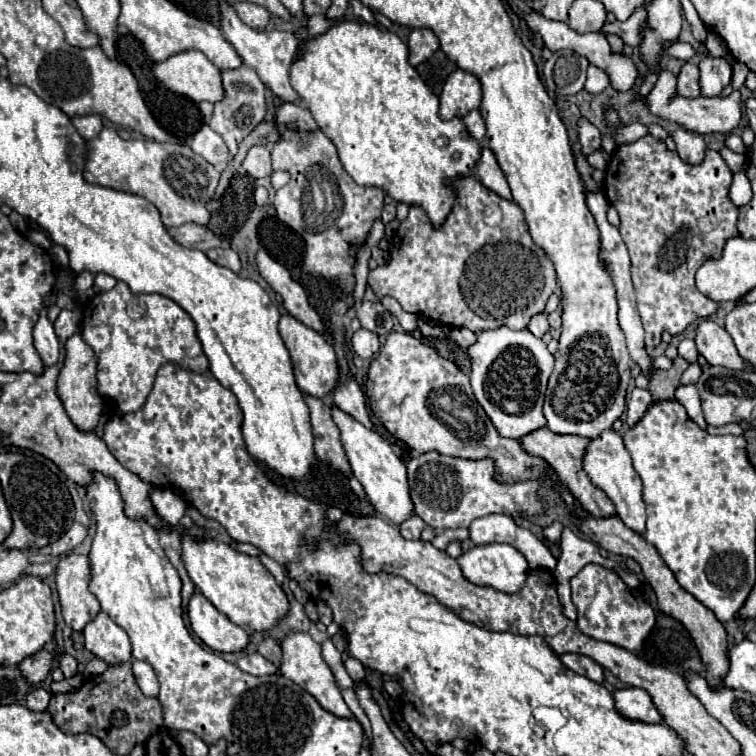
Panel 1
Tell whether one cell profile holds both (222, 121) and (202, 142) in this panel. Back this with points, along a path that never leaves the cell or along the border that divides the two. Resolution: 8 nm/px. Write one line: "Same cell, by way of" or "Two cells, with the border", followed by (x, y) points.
Two cells, with the border (207, 122), (208, 125), (211, 126), (213, 130), (215, 130), (215, 132), (218, 132), (223, 137), (224, 143), (227, 145), (230, 156)

